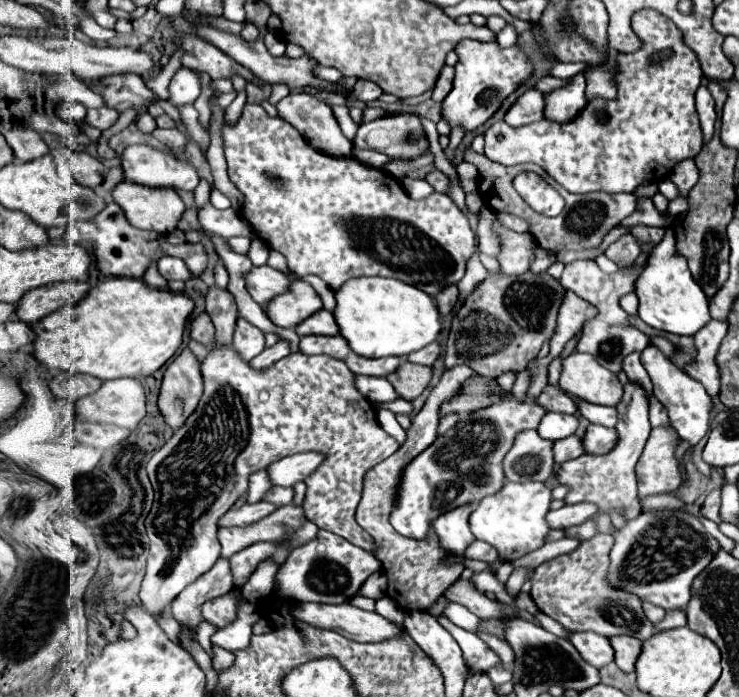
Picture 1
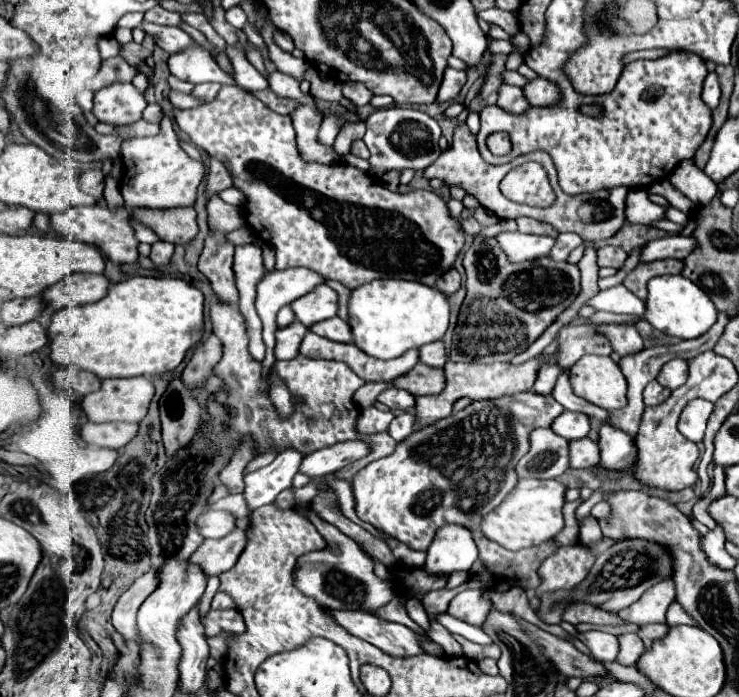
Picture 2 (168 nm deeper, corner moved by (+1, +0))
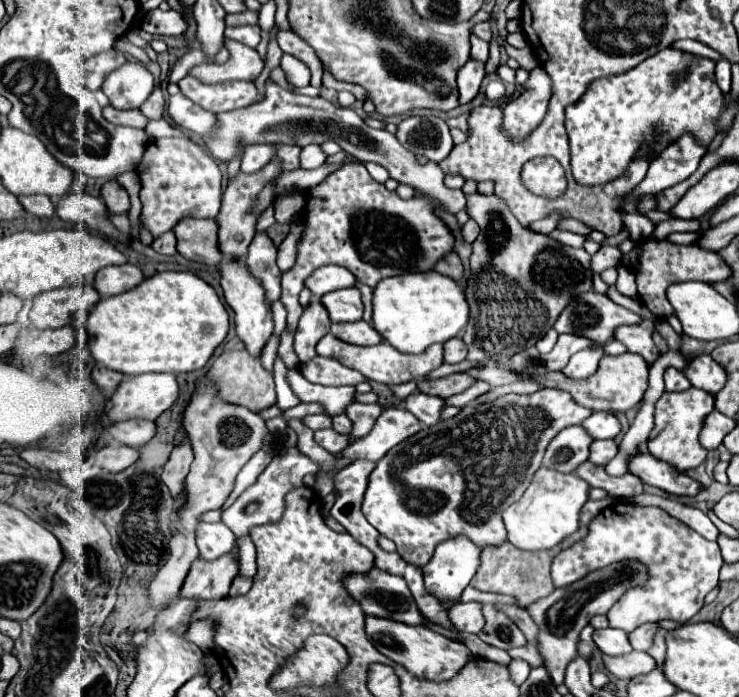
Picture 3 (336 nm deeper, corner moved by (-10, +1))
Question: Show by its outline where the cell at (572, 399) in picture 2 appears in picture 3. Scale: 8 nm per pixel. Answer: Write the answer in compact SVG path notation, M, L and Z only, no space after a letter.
M603 344L589 346L587 350L581 350L575 356L571 356L571 360L565 366L563 374L569 376L569 378L587 378L589 374L593 374L599 368L599 360L603 356L605 356Z

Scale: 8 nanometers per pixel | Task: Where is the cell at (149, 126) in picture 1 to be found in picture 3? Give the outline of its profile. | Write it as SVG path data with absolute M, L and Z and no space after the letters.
M125 62L103 80L101 90L109 98L111 106L119 110L139 108L147 96L153 92L153 76L147 66L137 66L139 62Z

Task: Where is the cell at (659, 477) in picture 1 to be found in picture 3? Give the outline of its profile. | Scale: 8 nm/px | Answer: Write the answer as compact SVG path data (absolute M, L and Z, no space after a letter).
M693 386L685 392L663 392L655 404L655 428L649 436L649 452L681 472L697 468L701 462L705 462L707 450L699 444L699 432L703 428L705 416L713 410L713 402L713 394Z

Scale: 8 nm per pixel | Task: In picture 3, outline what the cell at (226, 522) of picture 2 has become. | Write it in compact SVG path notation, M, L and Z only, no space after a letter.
M223 522L217 524L201 524L197 528L197 548L199 558L203 560L215 560L223 554L229 554L235 544L235 536Z

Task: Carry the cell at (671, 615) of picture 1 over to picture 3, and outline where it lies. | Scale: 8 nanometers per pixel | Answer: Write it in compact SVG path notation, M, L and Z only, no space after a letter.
M665 628L657 632L655 636L655 644L647 650L647 654L657 662L657 666L663 666L663 660L665 660Z

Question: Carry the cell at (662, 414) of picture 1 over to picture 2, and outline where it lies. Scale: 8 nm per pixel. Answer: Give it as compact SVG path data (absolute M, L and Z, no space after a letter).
M658 381L648 383L646 389L644 389L644 403L646 403L648 407L656 407L656 405L660 405L660 403L666 401L668 397L670 397L670 391L668 391L666 387L662 387Z

